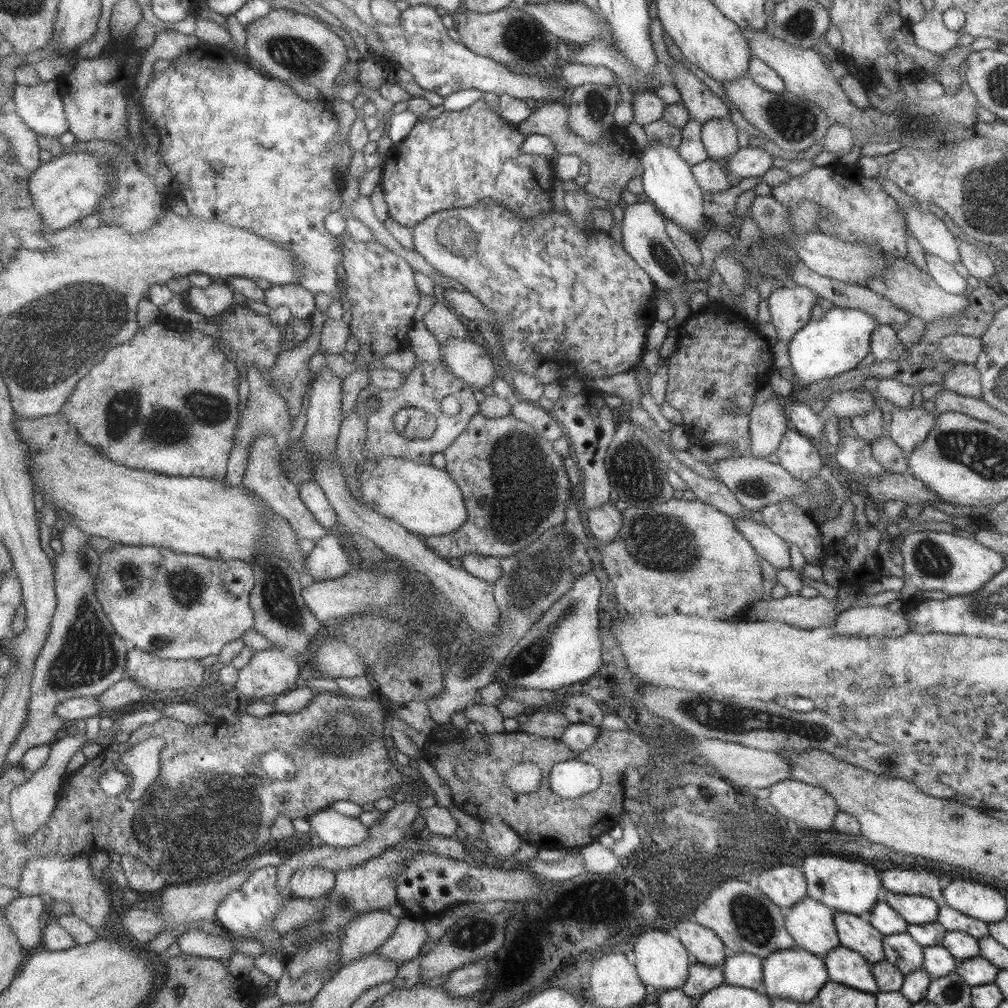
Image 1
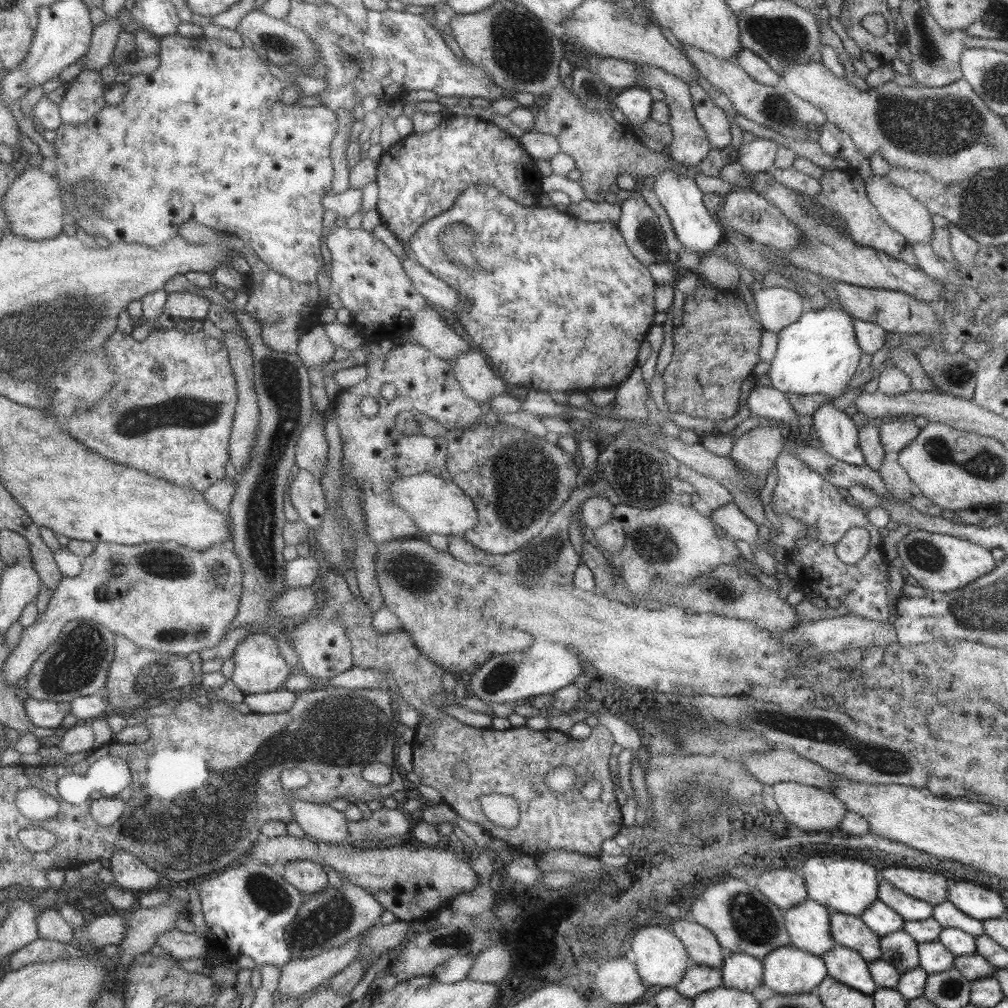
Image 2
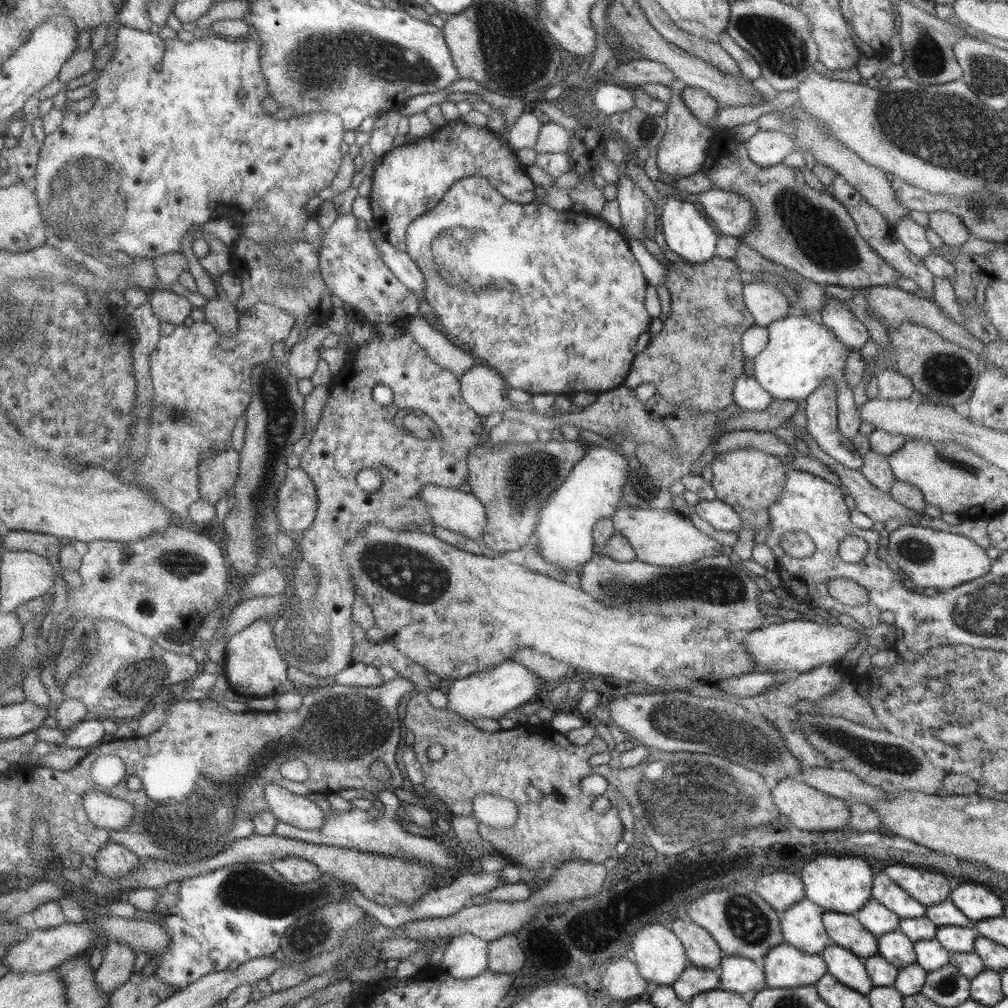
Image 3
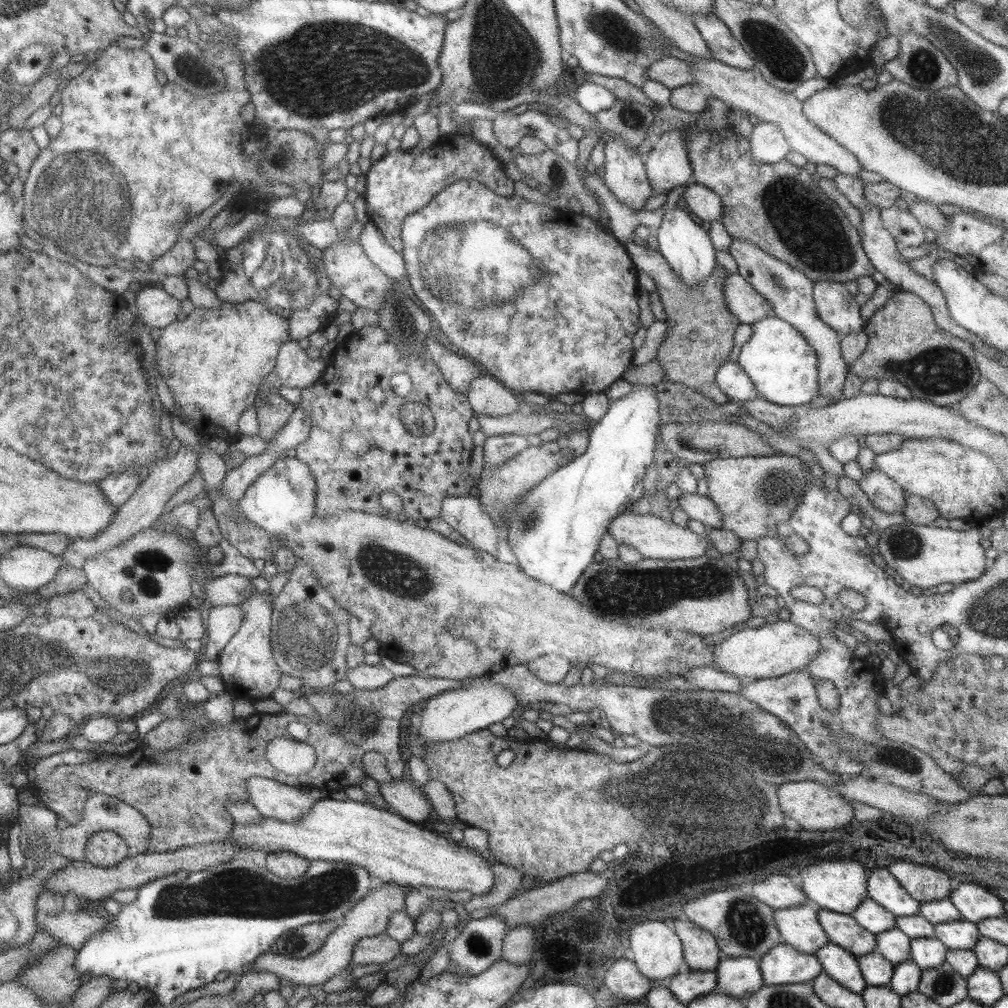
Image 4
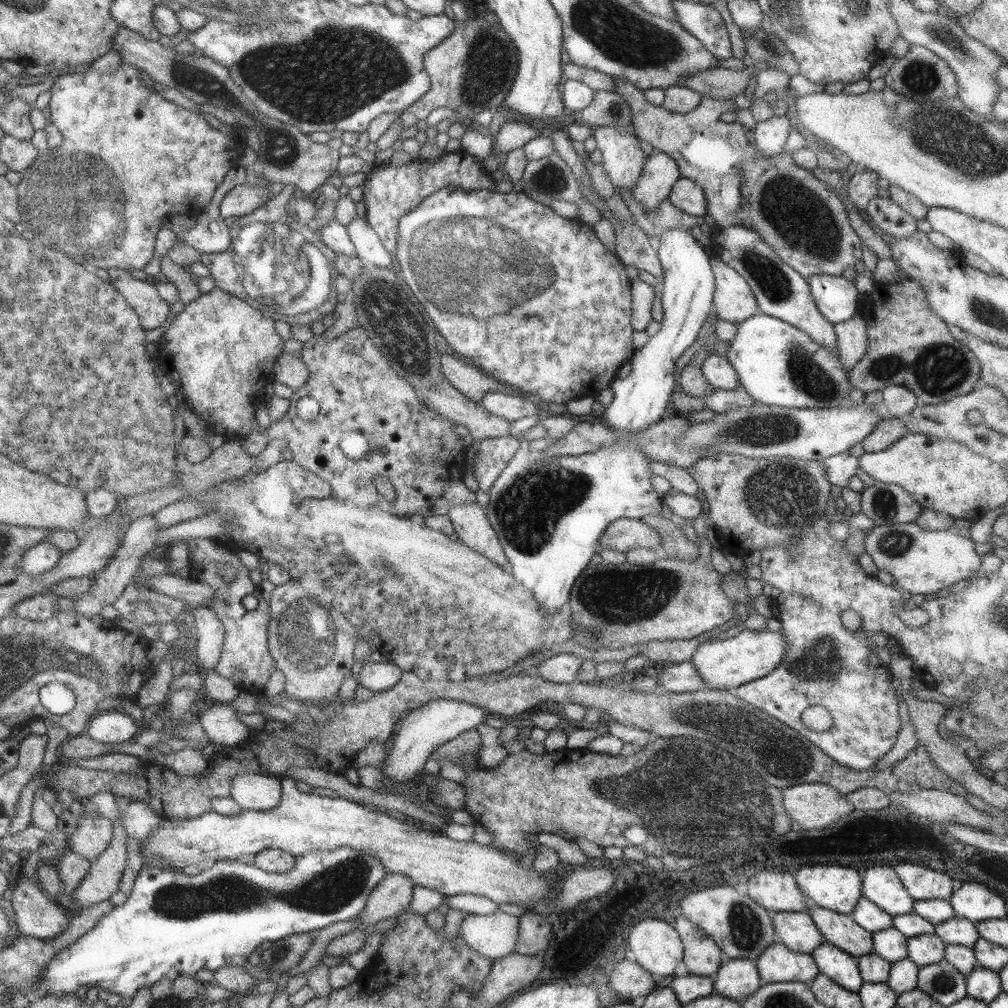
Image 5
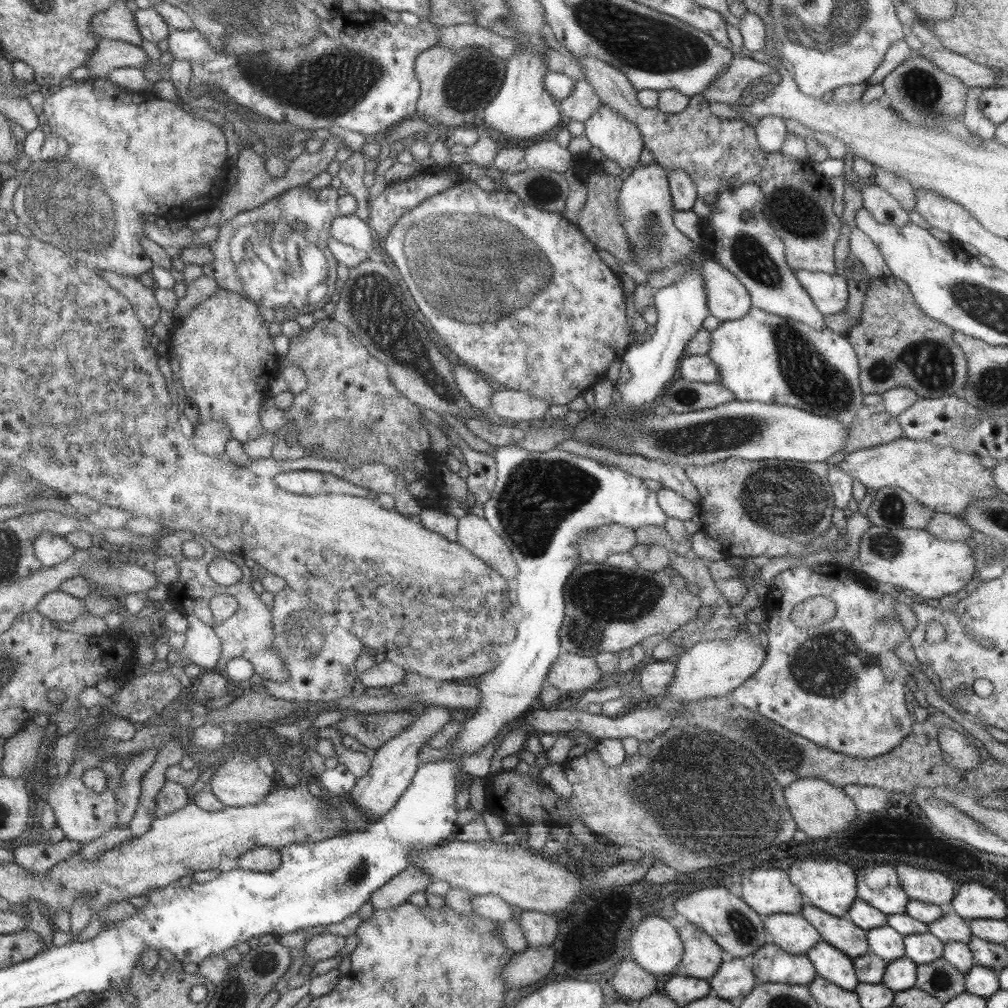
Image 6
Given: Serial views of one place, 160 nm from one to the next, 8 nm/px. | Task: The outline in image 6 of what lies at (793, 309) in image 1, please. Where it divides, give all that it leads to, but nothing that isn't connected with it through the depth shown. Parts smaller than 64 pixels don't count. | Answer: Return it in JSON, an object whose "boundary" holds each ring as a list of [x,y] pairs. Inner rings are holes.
{"boundary":[[[704,259],[700,265],[700,277],[709,315],[728,321],[748,313],[751,308],[748,292],[719,262]]]}

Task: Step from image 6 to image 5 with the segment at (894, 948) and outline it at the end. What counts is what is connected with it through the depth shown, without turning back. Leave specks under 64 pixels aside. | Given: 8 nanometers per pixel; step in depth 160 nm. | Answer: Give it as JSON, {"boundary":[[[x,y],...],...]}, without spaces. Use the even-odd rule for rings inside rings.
{"boundary":[[[893,926],[872,932],[872,952],[888,963],[903,960],[907,958],[907,939]]]}

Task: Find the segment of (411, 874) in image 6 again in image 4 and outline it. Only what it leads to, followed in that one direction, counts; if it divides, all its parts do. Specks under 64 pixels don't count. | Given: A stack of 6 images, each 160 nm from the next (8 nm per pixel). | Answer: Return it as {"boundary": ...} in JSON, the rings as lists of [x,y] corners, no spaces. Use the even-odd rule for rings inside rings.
{"boundary":[[[381,883],[371,892],[358,900],[341,918],[339,924],[327,935],[325,942],[311,954],[301,958],[287,958],[269,951],[261,953],[250,971],[269,971],[278,977],[285,978],[295,985],[319,986],[337,974],[343,967],[349,966],[350,954],[357,939],[383,933],[392,912],[404,908],[406,895],[397,883]]]}

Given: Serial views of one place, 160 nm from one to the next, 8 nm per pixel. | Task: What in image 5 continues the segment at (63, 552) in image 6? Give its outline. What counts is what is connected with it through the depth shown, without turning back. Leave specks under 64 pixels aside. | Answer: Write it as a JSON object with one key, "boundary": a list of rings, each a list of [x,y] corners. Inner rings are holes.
{"boundary":[[[47,541],[38,542],[35,546],[27,549],[21,557],[19,574],[41,576],[43,572],[49,572],[53,566],[58,564],[61,554],[54,544],[49,544]]]}

